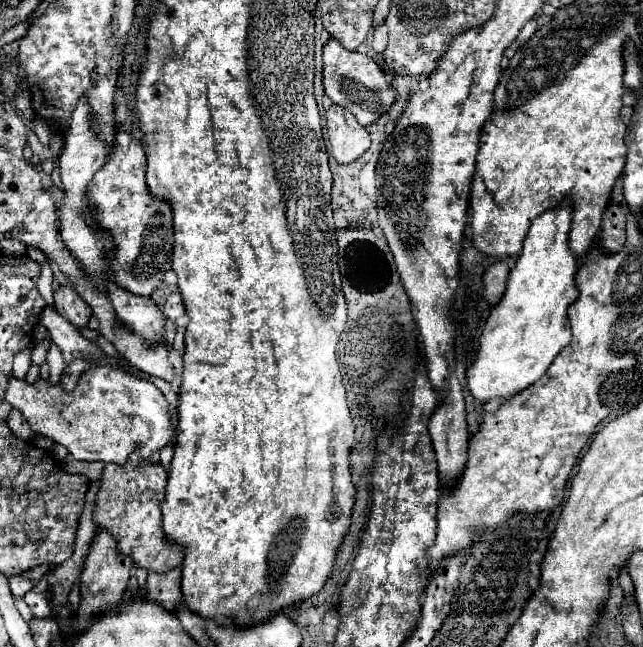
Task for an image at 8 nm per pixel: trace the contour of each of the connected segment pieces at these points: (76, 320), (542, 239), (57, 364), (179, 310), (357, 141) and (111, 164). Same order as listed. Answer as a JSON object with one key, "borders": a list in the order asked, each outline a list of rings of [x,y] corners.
{"borders":[[[[61,286],[55,292],[55,310],[67,318],[75,328],[87,328],[91,310],[85,306],[85,300],[71,288],[71,286]]],[[[561,206],[557,210],[551,210],[549,214],[539,216],[531,228],[527,238],[523,240],[523,252],[517,258],[515,268],[509,272],[507,290],[499,304],[495,304],[485,320],[483,334],[477,342],[477,358],[473,358],[467,366],[467,390],[471,396],[487,404],[493,398],[511,398],[531,384],[535,384],[549,368],[549,364],[555,360],[561,348],[571,342],[571,326],[567,320],[567,306],[577,298],[575,288],[575,272],[579,268],[577,258],[567,246],[567,236],[571,228],[571,210],[567,206]]],[[[51,343],[46,363],[49,366],[49,378],[48,380],[52,384],[57,384],[61,378],[61,374],[66,366],[62,353],[59,350],[58,346],[54,343]]],[[[171,294],[167,302],[163,304],[163,314],[171,320],[181,320],[185,316],[185,306],[181,300],[181,294]]],[[[333,104],[325,116],[331,152],[339,164],[351,164],[371,146],[369,132],[353,118],[349,110]]],[[[131,140],[127,150],[119,150],[119,146],[115,146],[89,184],[89,198],[97,210],[97,214],[93,214],[93,222],[109,230],[115,240],[115,254],[111,258],[115,282],[133,294],[151,296],[153,290],[163,284],[163,274],[171,270],[173,212],[167,200],[157,200],[149,192],[145,166],[145,150],[139,140]]]]}

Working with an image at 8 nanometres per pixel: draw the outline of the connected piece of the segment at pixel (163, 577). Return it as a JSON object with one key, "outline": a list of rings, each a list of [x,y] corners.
{"outline":[[[181,566],[167,570],[165,574],[153,574],[149,572],[147,578],[147,598],[157,600],[163,608],[175,610],[181,598]]]}

